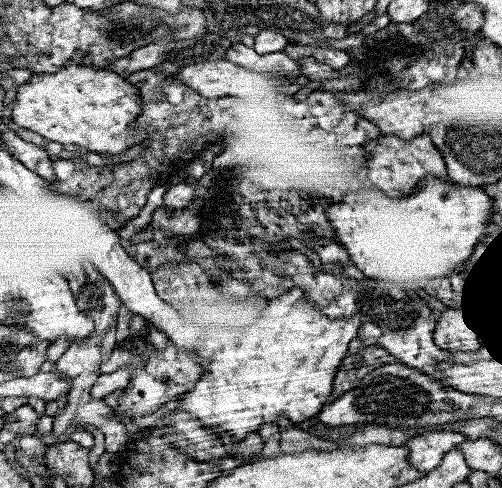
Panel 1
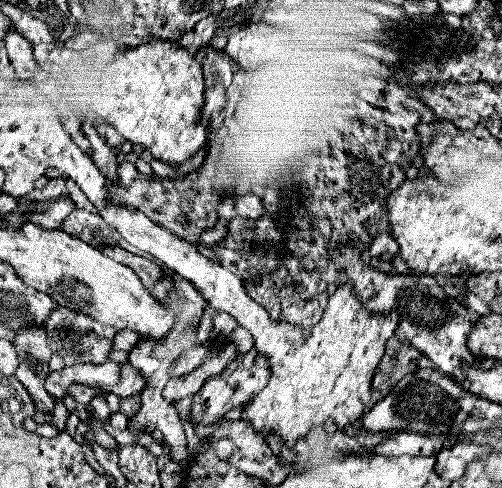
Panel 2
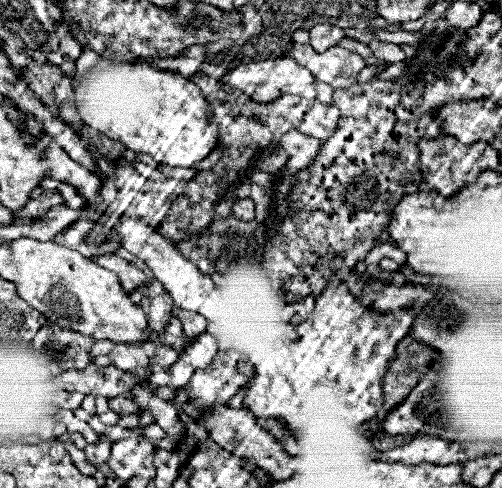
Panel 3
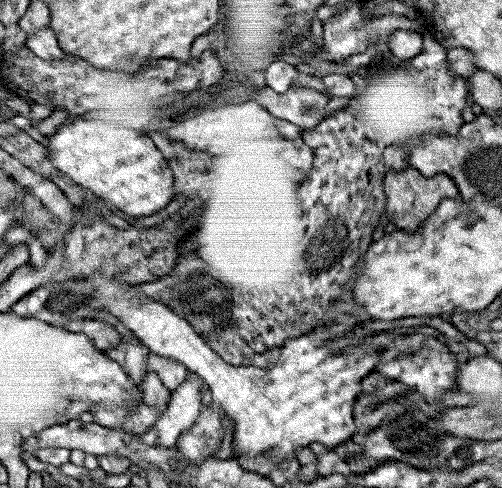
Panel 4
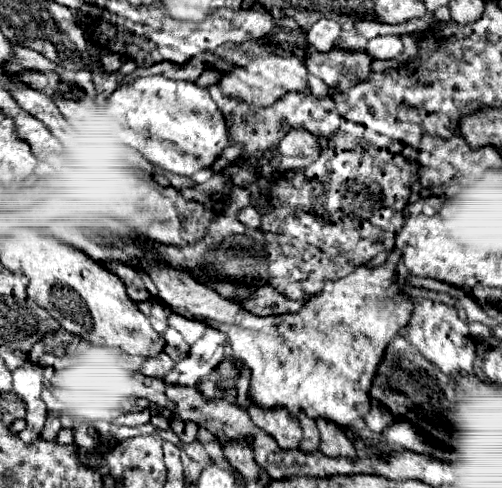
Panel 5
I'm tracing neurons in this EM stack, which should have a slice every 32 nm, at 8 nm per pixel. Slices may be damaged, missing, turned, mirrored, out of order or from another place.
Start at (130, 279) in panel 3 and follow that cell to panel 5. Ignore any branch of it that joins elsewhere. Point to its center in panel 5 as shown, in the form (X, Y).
(134, 285)

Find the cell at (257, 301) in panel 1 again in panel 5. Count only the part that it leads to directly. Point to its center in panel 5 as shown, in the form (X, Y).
(266, 302)

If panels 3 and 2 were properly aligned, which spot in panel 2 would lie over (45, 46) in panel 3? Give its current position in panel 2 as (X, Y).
(66, 34)

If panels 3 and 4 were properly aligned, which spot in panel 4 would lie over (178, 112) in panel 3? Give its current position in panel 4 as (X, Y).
(134, 162)

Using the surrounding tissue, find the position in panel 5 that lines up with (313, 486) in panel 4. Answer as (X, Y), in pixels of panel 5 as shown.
(315, 463)

